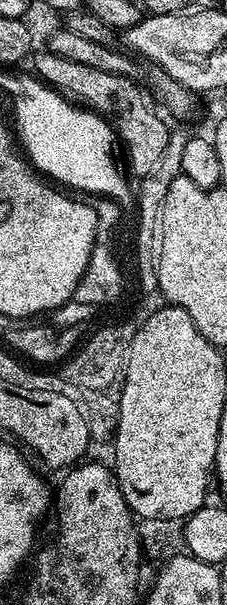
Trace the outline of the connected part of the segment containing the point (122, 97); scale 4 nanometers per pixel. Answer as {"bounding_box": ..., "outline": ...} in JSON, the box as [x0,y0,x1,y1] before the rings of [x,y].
{"bounding_box":[33,50,171,178],"outline":[[[43,50],[38,57],[36,56],[33,57],[33,75],[74,105],[102,116],[114,129],[121,147],[122,144],[126,147],[126,160],[135,172],[135,177],[141,178],[148,174],[148,170],[152,170],[152,166],[160,162],[161,156],[164,155],[164,146],[168,146],[171,125],[165,124],[150,109],[137,79],[120,74],[108,74],[108,70],[96,70],[93,66],[84,66],[84,62],[60,58],[60,54],[49,50]]]}

